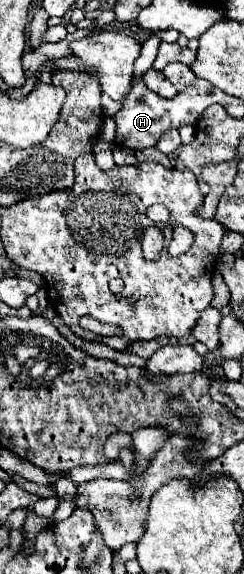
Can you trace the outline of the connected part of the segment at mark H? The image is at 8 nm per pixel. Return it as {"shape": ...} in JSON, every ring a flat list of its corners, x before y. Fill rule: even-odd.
{"shape":[[196,79,194,87,188,87,188,89,180,91,172,99,164,99,158,93,150,91,142,81,136,81,132,85,130,93,124,97,120,111,114,115,114,121,118,125,118,129,116,129,116,143,122,145,122,147,128,147,132,151,154,147,158,143,158,139,166,131,170,131,172,127,178,129,182,125,196,125,196,121,200,119,202,111,208,105,218,103,224,97,226,95,220,89,216,89,212,83,208,83,204,79]]}

